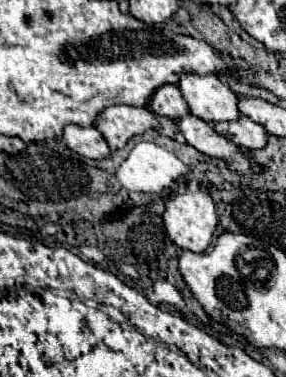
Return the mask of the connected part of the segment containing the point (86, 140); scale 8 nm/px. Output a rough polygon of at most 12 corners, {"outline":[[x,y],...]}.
{"outline":[[65,126],[59,140],[85,158],[111,158],[101,132]]}

